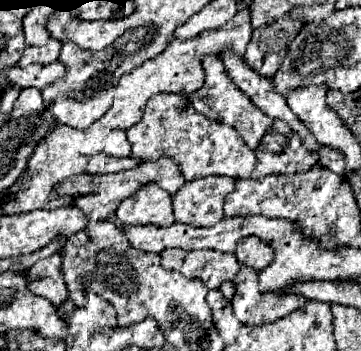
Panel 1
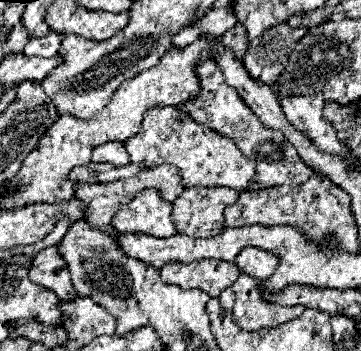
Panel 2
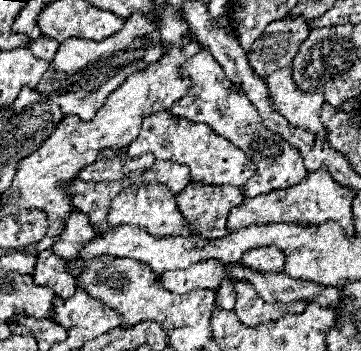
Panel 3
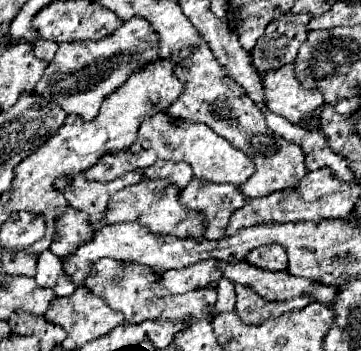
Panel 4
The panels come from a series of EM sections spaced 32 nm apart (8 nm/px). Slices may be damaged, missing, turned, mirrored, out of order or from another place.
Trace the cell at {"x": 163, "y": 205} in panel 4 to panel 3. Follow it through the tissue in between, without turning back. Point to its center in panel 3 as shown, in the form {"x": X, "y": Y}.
{"x": 154, "y": 206}

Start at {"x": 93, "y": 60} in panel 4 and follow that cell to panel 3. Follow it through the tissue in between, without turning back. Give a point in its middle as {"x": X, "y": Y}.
{"x": 85, "y": 73}

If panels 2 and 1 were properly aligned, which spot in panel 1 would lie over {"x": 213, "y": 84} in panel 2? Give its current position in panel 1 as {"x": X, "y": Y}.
{"x": 215, "y": 74}

